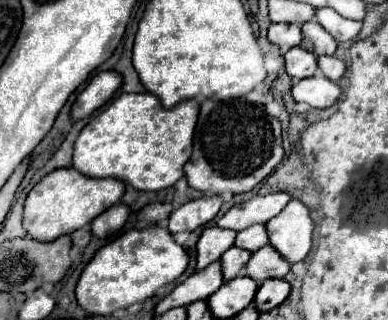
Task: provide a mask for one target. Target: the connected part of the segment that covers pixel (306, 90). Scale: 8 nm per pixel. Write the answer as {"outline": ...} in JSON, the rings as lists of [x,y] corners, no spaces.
{"outline":[[[313,75],[303,81],[297,81],[291,89],[291,95],[295,101],[303,101],[309,107],[325,109],[341,97],[341,89],[335,81],[327,79],[325,75]]]}

